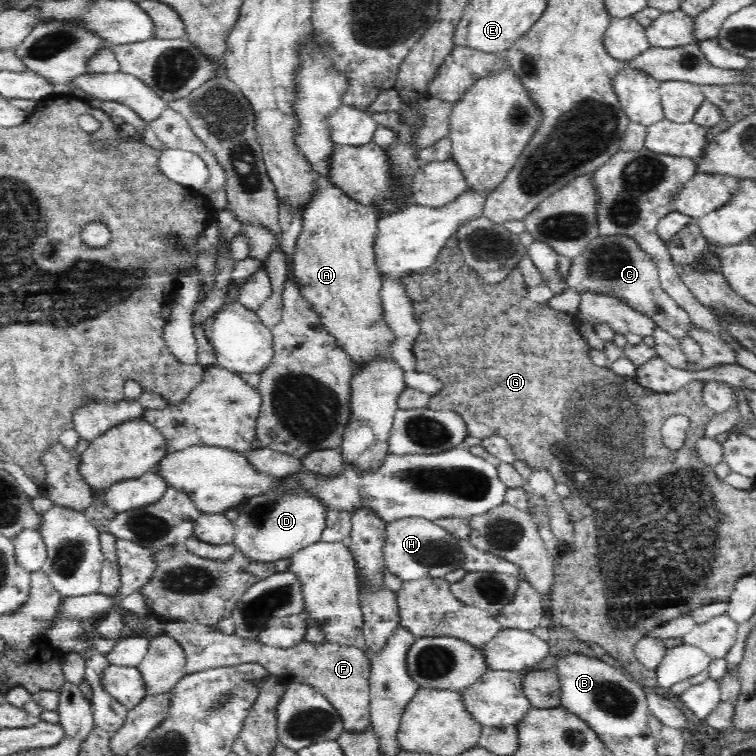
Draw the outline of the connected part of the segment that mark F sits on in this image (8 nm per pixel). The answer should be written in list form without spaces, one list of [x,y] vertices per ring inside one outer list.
[[[195,621],[168,623],[163,634],[174,638],[185,651],[186,673],[200,672],[236,666],[240,663],[257,662],[270,675],[286,683],[298,682],[313,687],[322,693],[337,710],[345,732],[374,731],[370,721],[370,676],[371,665],[368,657],[354,647],[340,647],[330,642],[300,642],[291,648],[276,648],[263,643],[250,643],[236,634],[223,634],[219,628],[199,624]]]

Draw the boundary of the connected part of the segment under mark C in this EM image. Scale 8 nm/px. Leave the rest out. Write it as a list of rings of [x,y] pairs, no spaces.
[[[598,235],[593,238],[586,246],[586,248],[577,255],[573,260],[573,266],[568,276],[568,285],[576,288],[576,291],[581,294],[586,289],[590,291],[608,293],[616,295],[624,301],[630,303],[634,309],[644,313],[646,316],[652,318],[656,326],[666,330],[674,338],[688,338],[690,337],[690,330],[692,330],[692,319],[690,315],[676,304],[676,301],[662,288],[659,275],[659,267],[652,255],[648,255],[642,247],[638,244],[636,239],[628,235]]]

